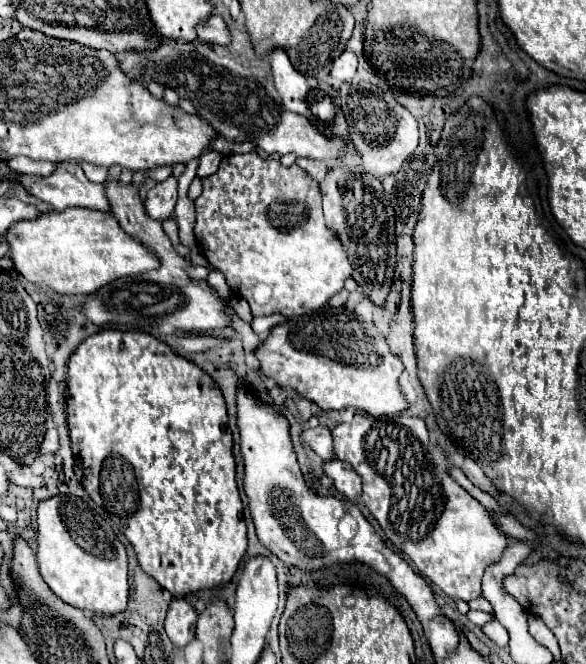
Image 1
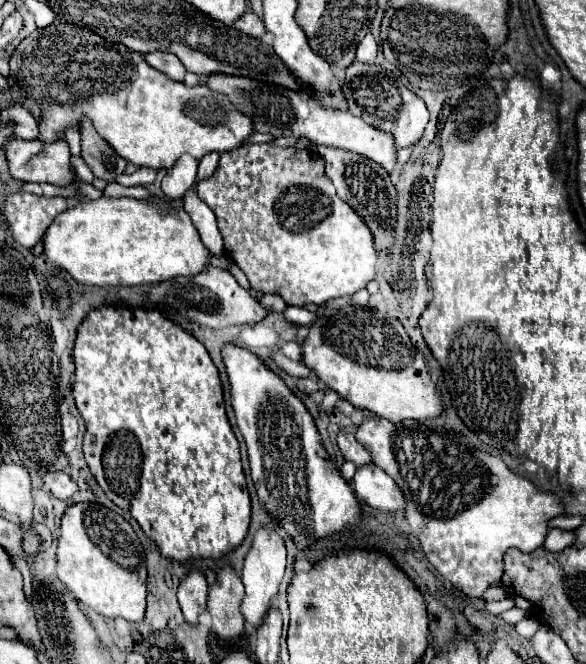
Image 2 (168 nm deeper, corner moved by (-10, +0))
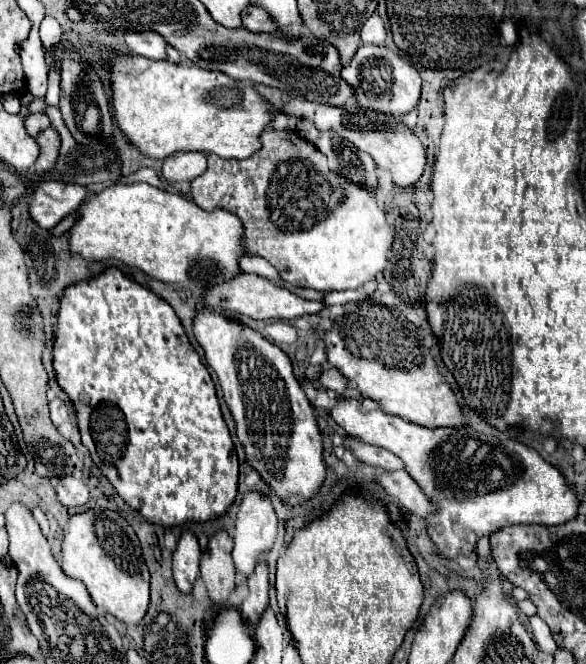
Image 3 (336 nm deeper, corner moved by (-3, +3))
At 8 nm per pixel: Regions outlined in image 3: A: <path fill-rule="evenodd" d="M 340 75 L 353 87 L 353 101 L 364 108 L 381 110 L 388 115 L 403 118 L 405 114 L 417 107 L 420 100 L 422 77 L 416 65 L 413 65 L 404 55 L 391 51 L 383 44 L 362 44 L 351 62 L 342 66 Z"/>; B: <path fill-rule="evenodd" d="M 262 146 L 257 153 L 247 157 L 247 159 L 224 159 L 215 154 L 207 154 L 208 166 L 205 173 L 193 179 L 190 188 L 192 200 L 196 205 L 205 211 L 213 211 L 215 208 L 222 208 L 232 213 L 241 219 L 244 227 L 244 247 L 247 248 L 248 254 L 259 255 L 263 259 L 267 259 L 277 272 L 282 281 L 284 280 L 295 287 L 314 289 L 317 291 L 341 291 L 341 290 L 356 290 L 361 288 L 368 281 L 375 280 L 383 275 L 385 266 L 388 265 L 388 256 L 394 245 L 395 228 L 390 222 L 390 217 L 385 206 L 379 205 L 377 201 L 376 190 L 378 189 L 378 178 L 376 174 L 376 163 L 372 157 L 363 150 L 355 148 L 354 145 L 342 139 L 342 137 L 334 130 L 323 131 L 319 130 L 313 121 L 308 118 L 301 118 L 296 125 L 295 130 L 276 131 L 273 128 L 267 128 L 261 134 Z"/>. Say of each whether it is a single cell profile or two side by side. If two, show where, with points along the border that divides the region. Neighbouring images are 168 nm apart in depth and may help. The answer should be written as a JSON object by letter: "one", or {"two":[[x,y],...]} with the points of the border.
{"A":"one","B":{"two":[[295,130],[310,140],[326,157],[329,168],[339,172],[355,183],[375,191]]}}

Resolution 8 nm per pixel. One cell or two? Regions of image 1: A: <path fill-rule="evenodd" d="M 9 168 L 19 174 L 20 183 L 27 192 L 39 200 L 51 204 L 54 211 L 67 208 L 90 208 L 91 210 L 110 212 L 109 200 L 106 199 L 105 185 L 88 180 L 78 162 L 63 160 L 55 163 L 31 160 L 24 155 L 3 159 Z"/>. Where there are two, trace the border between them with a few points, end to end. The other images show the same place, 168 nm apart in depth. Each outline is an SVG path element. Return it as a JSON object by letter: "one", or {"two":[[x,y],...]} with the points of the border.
{"A":{"two":[[55,163],[55,167],[47,175],[37,173],[21,173],[19,175]]}}

